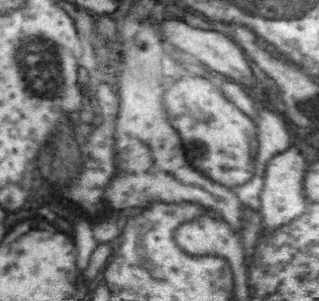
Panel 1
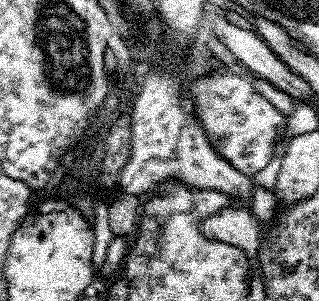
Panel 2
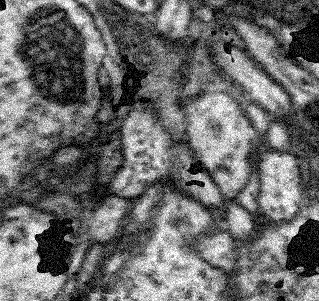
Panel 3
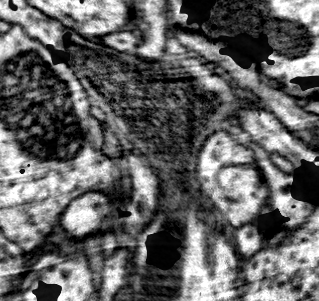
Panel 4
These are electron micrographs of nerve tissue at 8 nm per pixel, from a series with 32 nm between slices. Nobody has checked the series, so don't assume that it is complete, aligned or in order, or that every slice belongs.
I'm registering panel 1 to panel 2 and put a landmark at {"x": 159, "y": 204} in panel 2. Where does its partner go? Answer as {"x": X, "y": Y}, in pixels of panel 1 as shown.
{"x": 139, "y": 216}

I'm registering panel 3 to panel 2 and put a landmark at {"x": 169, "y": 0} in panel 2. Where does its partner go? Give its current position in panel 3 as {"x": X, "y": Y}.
{"x": 159, "y": 20}

